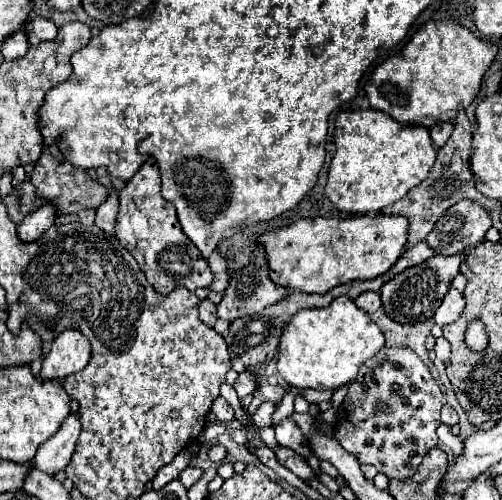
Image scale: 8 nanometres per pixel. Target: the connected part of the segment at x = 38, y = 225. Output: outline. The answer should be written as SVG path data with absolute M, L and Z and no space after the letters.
M50 204L40 206L38 210L30 212L28 218L18 226L18 236L24 242L34 242L38 240L50 226L54 224L54 208Z

